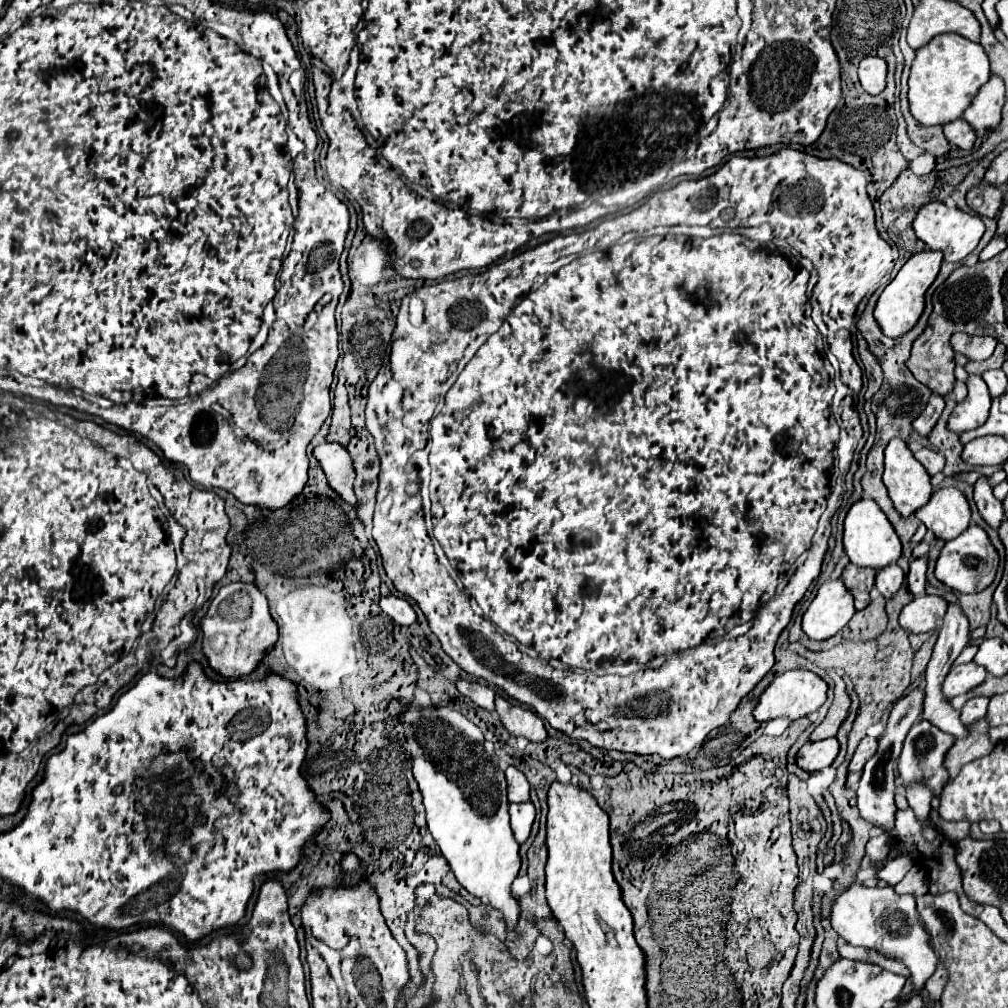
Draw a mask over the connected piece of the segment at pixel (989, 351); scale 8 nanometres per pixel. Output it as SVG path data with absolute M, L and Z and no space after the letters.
M955 333L951 337L951 347L955 353L965 355L971 361L983 361L989 359L995 351L997 339L989 335L967 335L967 333Z

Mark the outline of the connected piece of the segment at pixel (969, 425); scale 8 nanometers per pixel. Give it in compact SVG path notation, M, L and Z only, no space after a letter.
M969 375L967 387L969 387L969 393L965 401L959 403L949 417L949 429L955 433L981 427L989 415L991 395L985 381L979 375Z

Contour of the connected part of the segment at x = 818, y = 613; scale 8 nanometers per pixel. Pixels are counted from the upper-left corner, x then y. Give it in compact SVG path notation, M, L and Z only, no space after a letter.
M841 579L827 581L819 587L803 615L803 631L809 639L829 639L849 623L853 613L853 595L849 595L849 589Z

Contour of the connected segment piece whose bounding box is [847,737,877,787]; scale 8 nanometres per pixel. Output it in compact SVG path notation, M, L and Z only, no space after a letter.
M865 737L859 747L855 749L853 761L849 765L849 775L847 775L847 785L853 787L859 783L861 779L861 771L865 767L865 763L869 761L869 757L873 757L873 751L877 751L877 739L875 737Z

